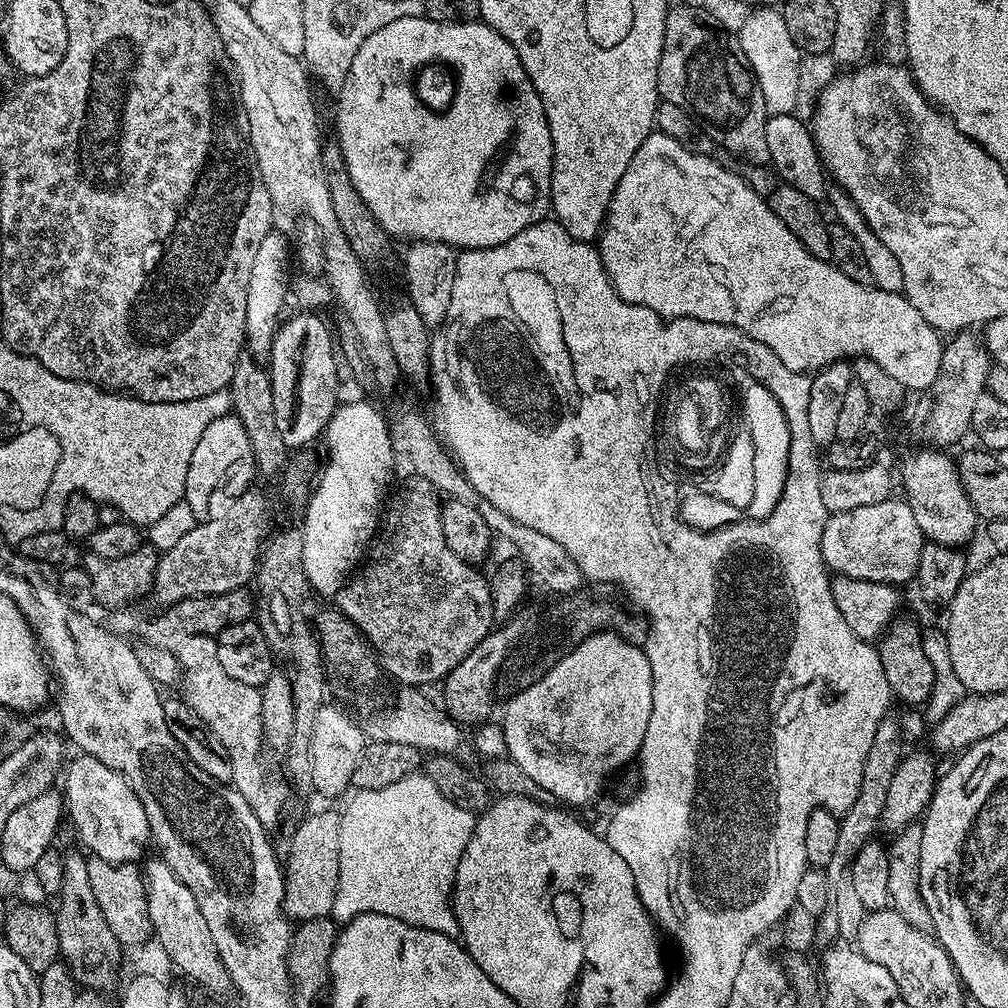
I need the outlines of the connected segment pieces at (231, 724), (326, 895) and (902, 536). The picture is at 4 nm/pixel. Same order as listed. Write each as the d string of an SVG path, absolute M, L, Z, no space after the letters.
M218 666L193 672L190 680L192 684L185 686L182 699L192 707L194 714L198 714L200 721L208 725L208 729L215 734L218 742L222 742L232 763L231 783L242 794L242 798L246 798L258 822L262 822L264 828L275 829L275 824L280 820L280 811L288 800L289 785L275 784L268 777L268 772L260 761L260 740L265 739L260 717L261 689L234 682L234 678L230 678L230 674L226 674Z
M316 812L313 816L308 816L296 828L296 833L292 836L292 841L288 844L288 866L283 869L284 876L284 914L292 922L303 922L313 920L319 916L328 916L334 906L334 894L338 890L338 838L340 837L340 812Z
M889 498L874 502L874 506L858 506L858 510L834 512L824 523L820 539L821 556L825 565L833 573L850 578L864 579L866 582L901 586L915 577L918 570L918 558L925 546L925 538L918 522L914 520L914 510L910 510L907 499Z

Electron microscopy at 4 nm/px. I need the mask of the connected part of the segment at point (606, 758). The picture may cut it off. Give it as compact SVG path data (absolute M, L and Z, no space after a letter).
M601 630L594 636L587 636L578 647L564 655L546 675L538 678L533 684L529 684L527 688L520 689L509 700L512 701L505 706L504 720L502 719L507 759L515 762L522 770L522 774L526 774L526 778L530 778L539 786L541 793L547 794L549 792L553 796L553 798L551 797L553 801L559 802L564 806L572 806L568 804L588 804L603 790L608 776L614 775L619 768L626 767L631 760L633 763L640 755L640 747L646 738L646 726L650 726L650 710L652 709L650 662L643 648L626 642L622 637L616 635L615 632Z

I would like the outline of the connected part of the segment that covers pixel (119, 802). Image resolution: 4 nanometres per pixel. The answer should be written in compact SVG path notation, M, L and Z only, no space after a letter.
M83 754L77 757L69 766L68 773L67 768L63 773L65 776L62 795L67 819L72 819L78 835L88 836L83 847L92 856L102 858L106 862L130 864L139 861L139 856L144 852L144 843L149 843L150 833L146 822L146 810L142 810L138 794L134 794L134 790L122 774L98 762L98 758Z

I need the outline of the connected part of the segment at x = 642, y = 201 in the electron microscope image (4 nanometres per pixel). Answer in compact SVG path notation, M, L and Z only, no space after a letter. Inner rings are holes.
M653 130L646 138L646 142L642 142L642 146L638 146L638 154L634 154L634 158L630 158L630 166L626 166L626 174L622 174L622 178L614 190L612 201L608 207L608 217L604 219L604 227L601 228L598 237L598 251L600 253L600 260L604 263L604 273L610 278L610 282L614 286L616 293L618 293L619 296L626 302L637 304L638 306L646 306L650 310L654 310L657 314L665 318L671 318L673 320L677 320L678 318L698 318L702 322L718 322L719 324L729 324L730 326L734 326L738 330L745 332L745 334L747 334L750 338L754 338L758 342L762 342L762 346L766 346L774 354L778 354L778 358L782 358L782 366L786 366L795 372L812 374L821 368L825 368L828 364L844 362L849 358L865 356L866 358L872 359L874 362L882 366L882 369L885 370L886 373L890 374L891 377L896 378L905 390L912 391L913 388L914 391L921 391L920 393L923 393L925 390L931 389L934 378L938 378L938 370L940 369L940 363L942 362L942 350L944 349L944 344L942 343L941 333L937 331L937 329L932 328L930 326L930 322L926 318L922 318L922 314L918 314L918 310L914 310L912 303L909 302L903 294L898 292L887 292L886 290L882 290L881 288L877 288L875 286L869 286L868 284L860 284L854 278L850 278L846 274L842 274L842 270L836 267L831 260L823 260L814 254L810 254L810 250L806 250L806 246L802 246L802 242L798 242L796 235L794 235L793 232L778 219L778 214L774 214L774 210L770 210L767 199L759 196L759 194L740 177L739 171L732 169L731 172L730 169L723 168L718 161L711 160L710 157L711 155L703 152L690 151L685 144L679 144L677 140L670 138L666 134L662 134L658 130ZM740 300L764 300L764 308L772 308L772 312L764 312L764 316L740 316Z

